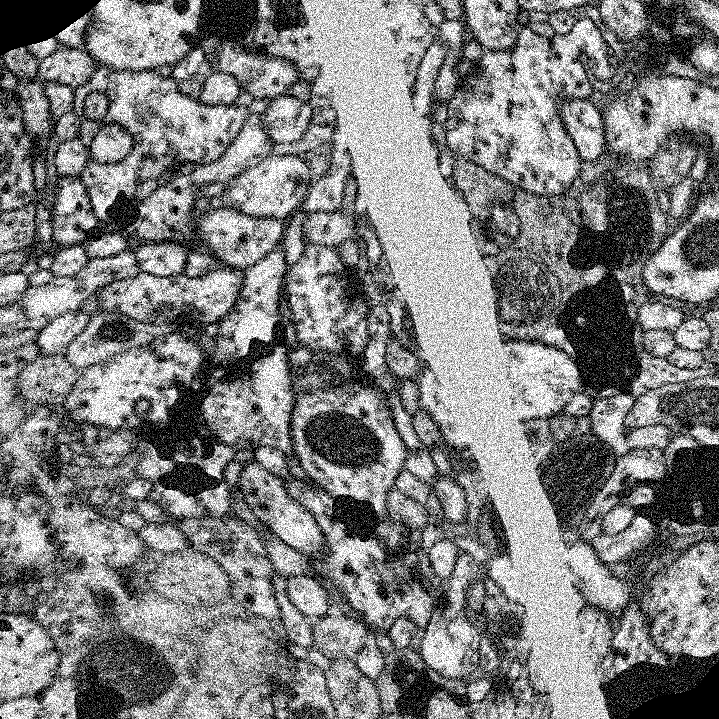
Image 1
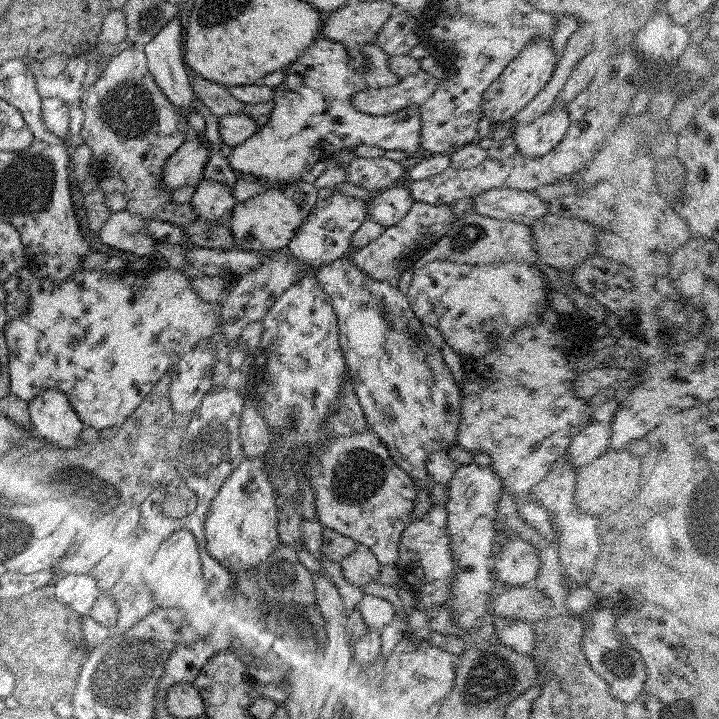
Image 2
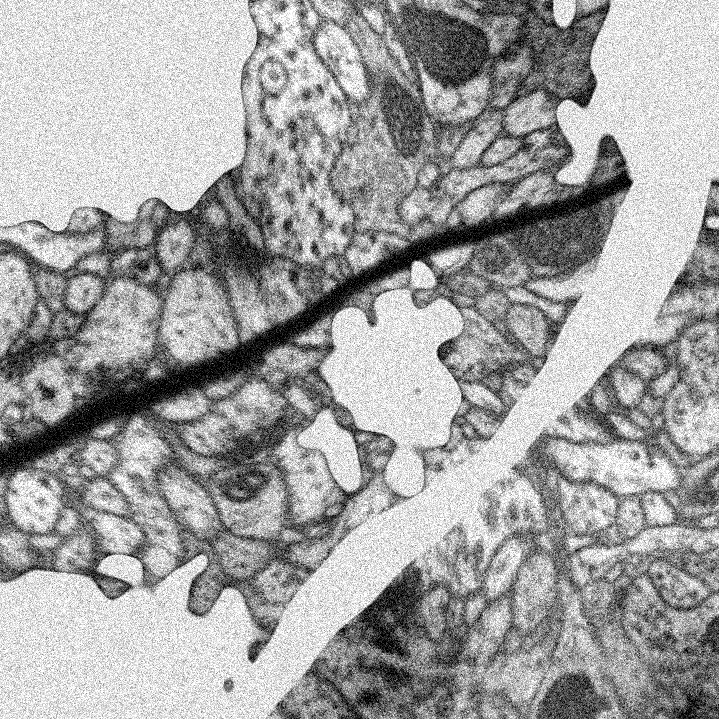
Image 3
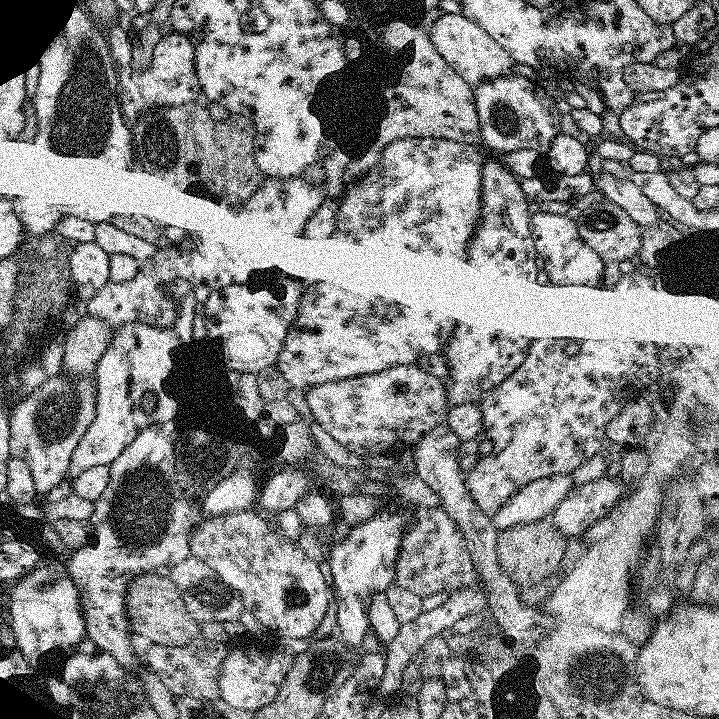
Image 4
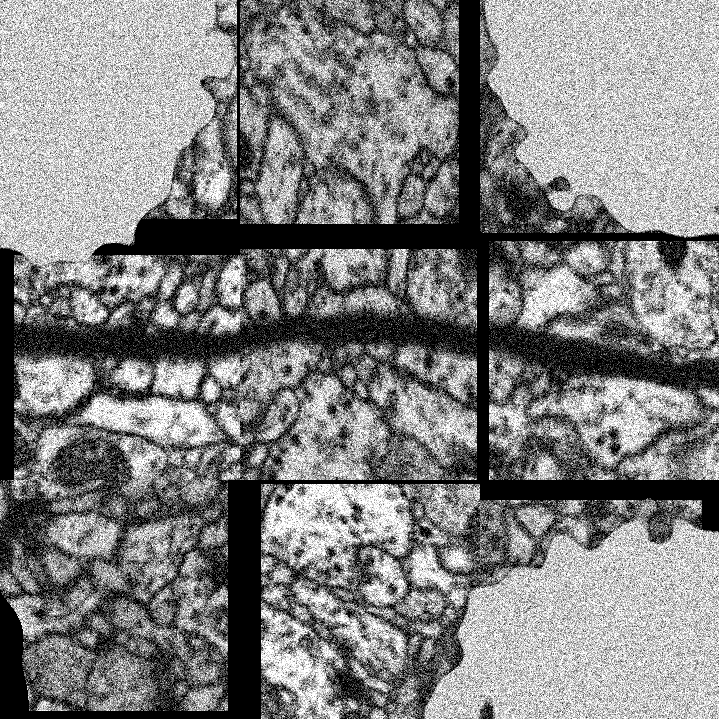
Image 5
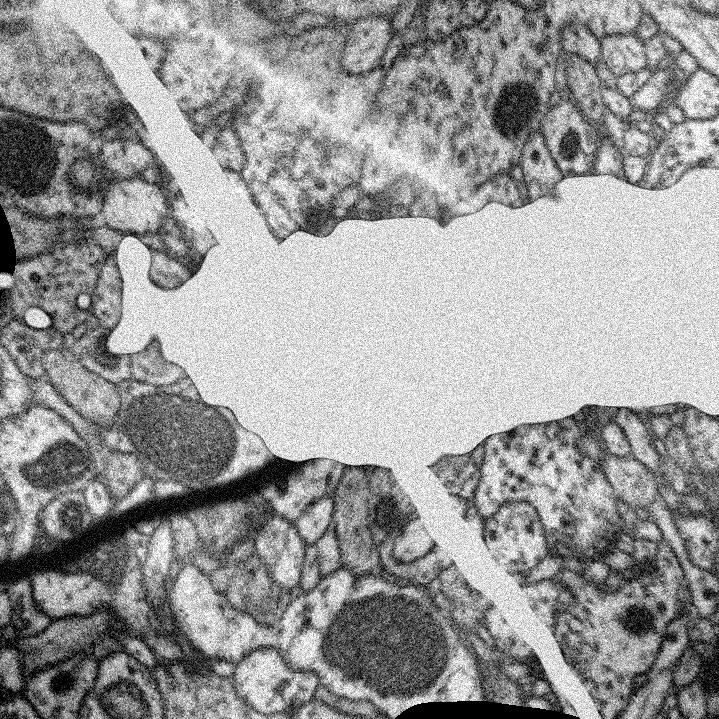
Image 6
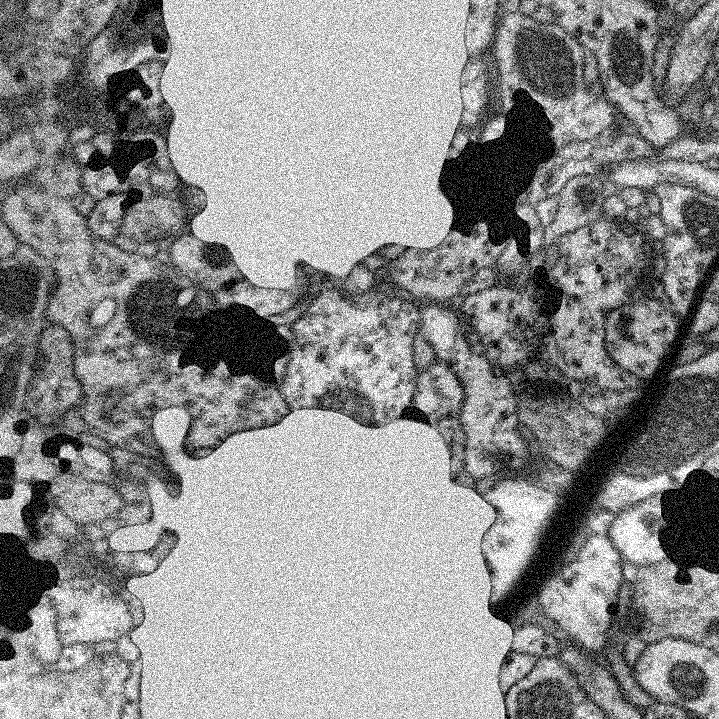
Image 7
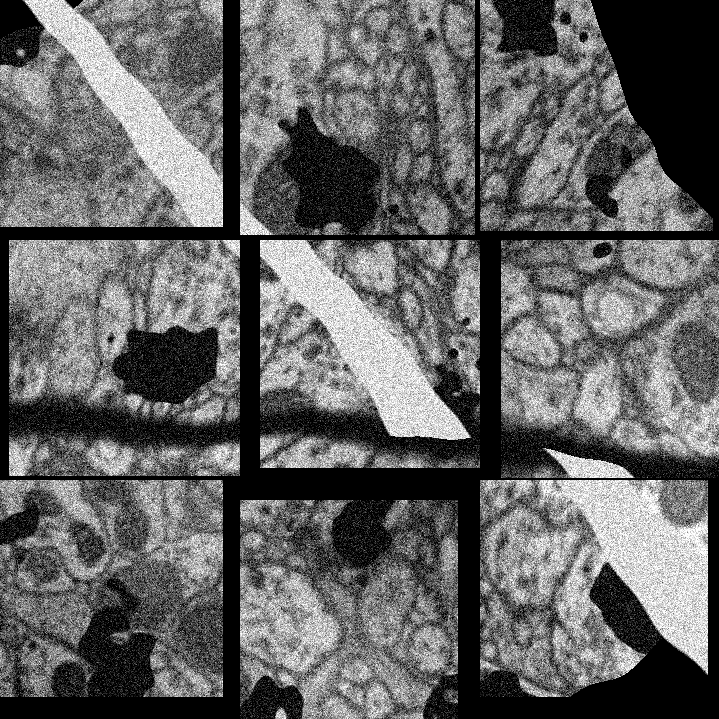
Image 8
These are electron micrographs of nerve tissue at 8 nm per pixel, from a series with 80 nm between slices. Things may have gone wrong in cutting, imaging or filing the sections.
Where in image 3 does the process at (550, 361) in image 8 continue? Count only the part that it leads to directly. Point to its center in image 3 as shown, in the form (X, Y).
(199, 317)

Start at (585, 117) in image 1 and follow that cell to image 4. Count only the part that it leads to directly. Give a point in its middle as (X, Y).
(171, 75)

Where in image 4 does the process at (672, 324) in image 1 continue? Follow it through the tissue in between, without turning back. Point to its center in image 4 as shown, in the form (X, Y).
(110, 238)

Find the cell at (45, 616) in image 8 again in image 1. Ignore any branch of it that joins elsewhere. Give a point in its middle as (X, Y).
(589, 640)

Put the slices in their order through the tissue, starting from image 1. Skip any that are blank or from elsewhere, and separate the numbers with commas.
1, 2, 3, 4, 5, 6, 7, 8

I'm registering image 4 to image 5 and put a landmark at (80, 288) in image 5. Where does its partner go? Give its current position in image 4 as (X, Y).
(663, 82)

